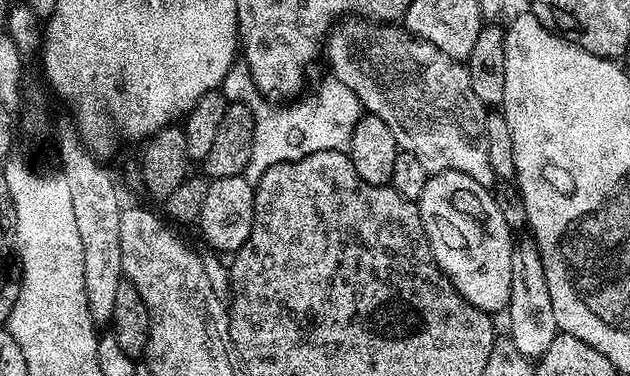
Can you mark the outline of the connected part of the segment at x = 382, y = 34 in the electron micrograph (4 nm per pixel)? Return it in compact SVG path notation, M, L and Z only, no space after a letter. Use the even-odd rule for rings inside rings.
M359 16L345 17L331 31L326 42L326 58L327 54L332 65L331 77L346 84L346 88L358 96L361 107L367 113L382 119L386 128L394 132L397 147L418 156L422 168L426 168L429 175L457 170L486 187L497 181L488 151L489 111L484 102L474 96L468 67L463 61L446 56L446 52L434 48L434 44L414 37L403 25L373 22Z

